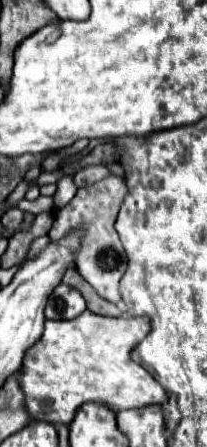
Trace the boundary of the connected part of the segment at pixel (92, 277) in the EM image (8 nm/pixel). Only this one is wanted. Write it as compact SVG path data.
M109 176L101 182L95 182L93 186L85 186L81 190L77 190L73 200L65 208L55 212L53 228L49 232L49 238L57 240L57 238L63 238L73 228L85 228L83 246L81 246L81 252L77 254L75 266L81 272L81 276L99 292L99 296L103 296L115 304L119 304L119 300L121 300L119 280L125 274L127 256L125 256L125 250L121 246L121 240L119 240L113 224L115 224L115 218L117 218L117 212L119 212L119 206L123 202L125 194L127 194L127 186L119 176Z

